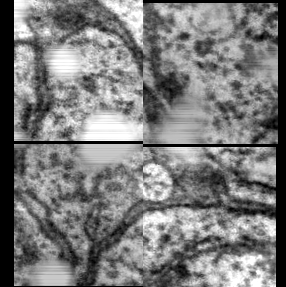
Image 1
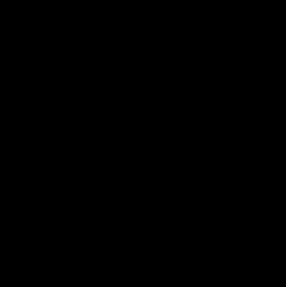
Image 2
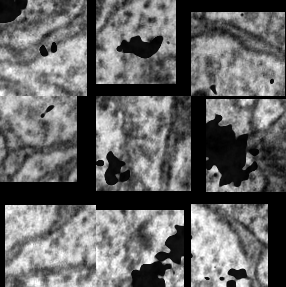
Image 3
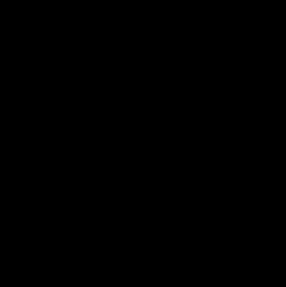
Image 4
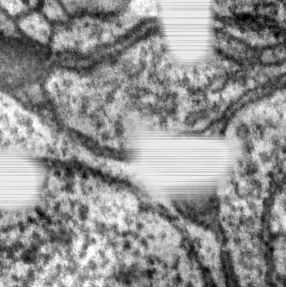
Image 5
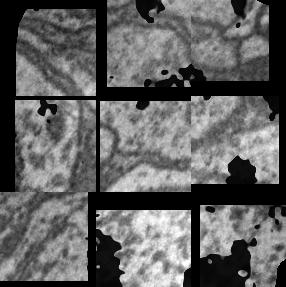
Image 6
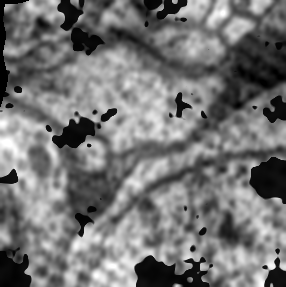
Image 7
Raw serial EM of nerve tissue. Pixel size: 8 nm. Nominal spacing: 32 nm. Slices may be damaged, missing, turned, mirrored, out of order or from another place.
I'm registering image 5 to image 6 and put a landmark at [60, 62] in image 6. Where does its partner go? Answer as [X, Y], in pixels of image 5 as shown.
[261, 83]

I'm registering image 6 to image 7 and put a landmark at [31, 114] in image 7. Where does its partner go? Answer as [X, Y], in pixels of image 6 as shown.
[61, 89]

